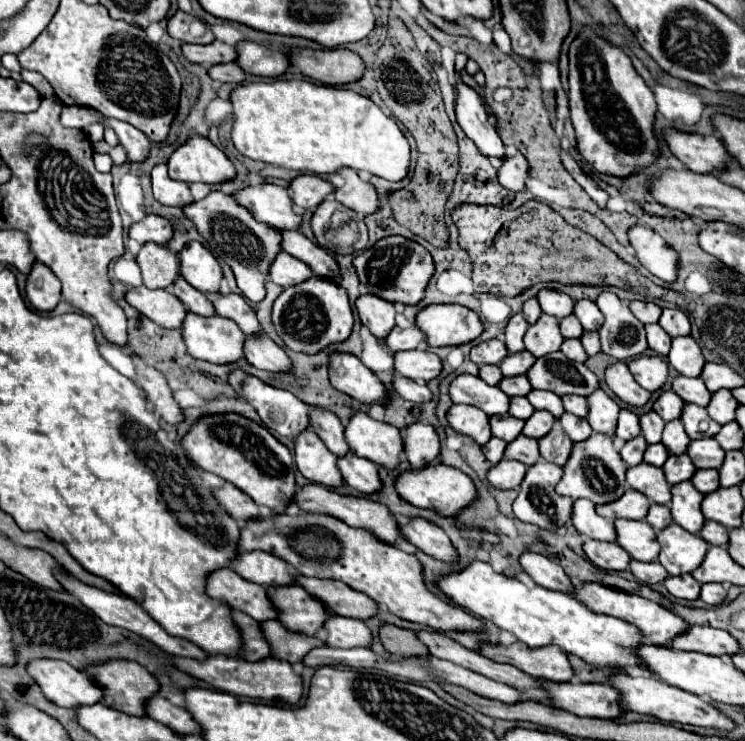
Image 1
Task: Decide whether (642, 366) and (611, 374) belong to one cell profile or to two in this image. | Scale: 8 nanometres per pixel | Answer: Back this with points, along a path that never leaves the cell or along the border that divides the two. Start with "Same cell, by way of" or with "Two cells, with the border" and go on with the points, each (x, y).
Two cells, with the border (628, 363), (635, 381), (643, 389), (652, 393)

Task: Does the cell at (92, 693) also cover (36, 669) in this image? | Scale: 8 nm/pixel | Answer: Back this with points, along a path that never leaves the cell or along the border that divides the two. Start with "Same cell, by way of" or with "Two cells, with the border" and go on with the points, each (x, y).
Same cell, by way of (40, 675)

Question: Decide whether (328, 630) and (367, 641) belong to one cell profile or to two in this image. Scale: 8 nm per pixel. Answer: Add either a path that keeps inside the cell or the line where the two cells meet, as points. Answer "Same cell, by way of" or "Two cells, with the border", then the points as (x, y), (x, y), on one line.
Same cell, by way of (348, 639)

